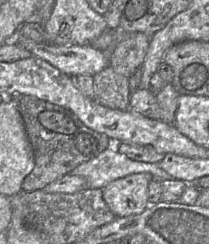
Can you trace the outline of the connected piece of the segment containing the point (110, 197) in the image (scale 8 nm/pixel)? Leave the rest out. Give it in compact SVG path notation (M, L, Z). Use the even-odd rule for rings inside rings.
M134 173L118 178L107 184L102 189L103 199L108 208L116 217L127 217L139 214L149 205L147 200L147 192L148 185L152 179L153 176L149 173Z

